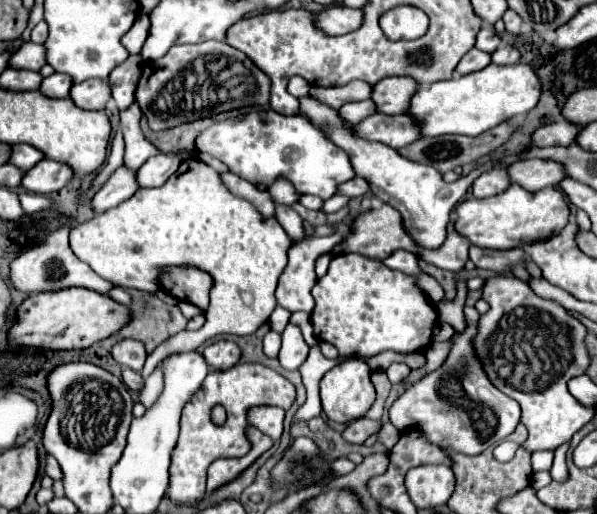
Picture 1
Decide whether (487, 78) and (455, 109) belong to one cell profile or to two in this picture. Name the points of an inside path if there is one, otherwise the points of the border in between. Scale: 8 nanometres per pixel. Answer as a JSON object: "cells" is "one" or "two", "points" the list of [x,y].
{"cells":"one","points":[[465,106]]}

